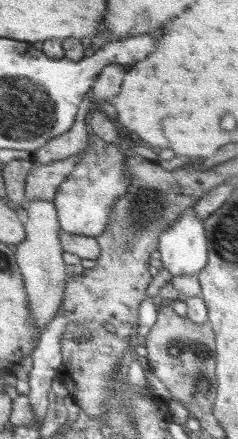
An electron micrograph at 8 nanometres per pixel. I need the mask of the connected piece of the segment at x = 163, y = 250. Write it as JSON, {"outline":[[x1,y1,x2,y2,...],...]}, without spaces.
{"outline":[[191,207,163,232,159,241,159,267,168,270,172,276,197,275,208,259,203,224,204,220]]}

